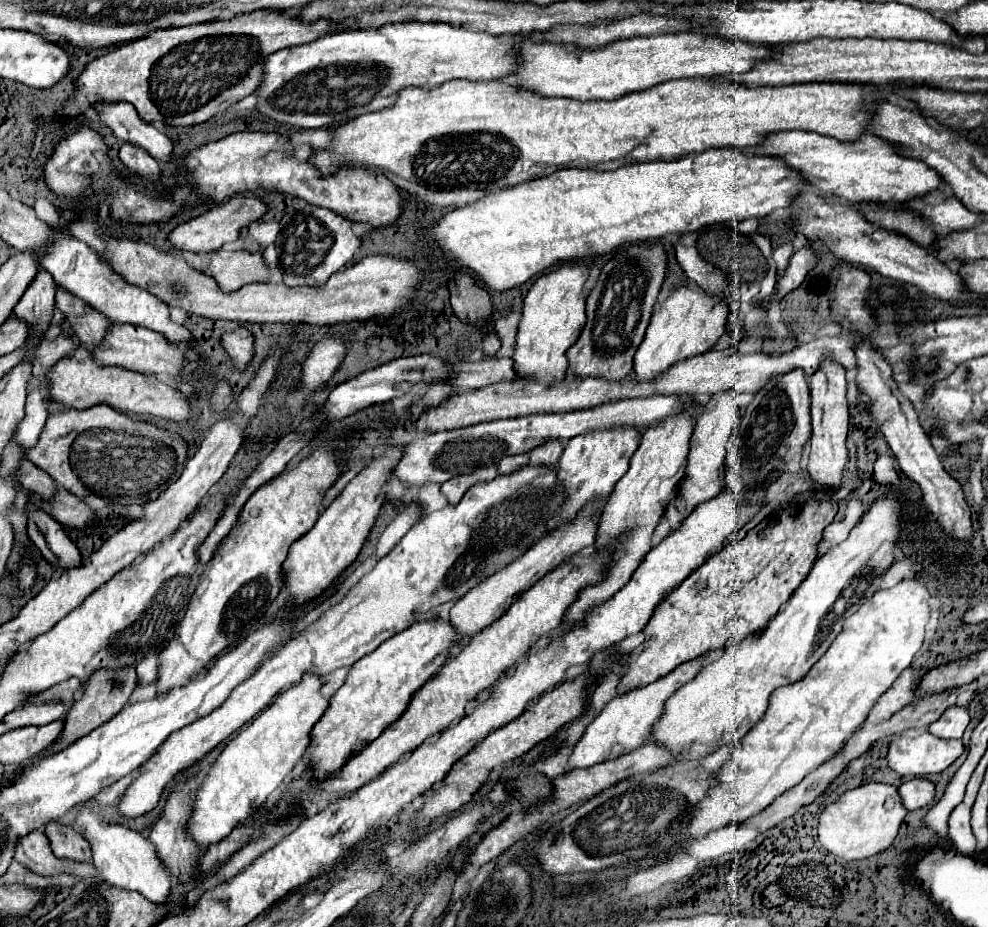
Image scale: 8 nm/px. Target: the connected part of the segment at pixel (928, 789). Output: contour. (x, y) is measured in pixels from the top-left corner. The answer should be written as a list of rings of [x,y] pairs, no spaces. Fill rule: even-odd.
[[[913,778],[899,786],[899,796],[907,810],[917,810],[935,798],[935,784],[925,778]]]

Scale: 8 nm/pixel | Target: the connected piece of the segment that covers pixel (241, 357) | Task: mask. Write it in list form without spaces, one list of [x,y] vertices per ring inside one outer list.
[[[237,326],[229,332],[223,332],[221,334],[221,346],[225,348],[225,352],[231,358],[231,362],[235,364],[235,368],[241,370],[241,372],[247,370],[249,362],[255,356],[253,334],[245,326]]]

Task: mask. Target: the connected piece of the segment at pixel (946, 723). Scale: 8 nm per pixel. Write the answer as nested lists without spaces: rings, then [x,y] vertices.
[[[951,706],[943,712],[941,720],[933,722],[929,726],[929,732],[937,738],[945,738],[945,740],[951,740],[951,738],[961,738],[965,728],[969,724],[969,712],[961,706]]]

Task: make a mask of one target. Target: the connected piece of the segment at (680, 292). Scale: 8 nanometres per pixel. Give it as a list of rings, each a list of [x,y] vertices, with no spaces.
[[[689,288],[673,290],[663,302],[661,310],[653,314],[647,326],[645,340],[635,352],[631,378],[635,382],[653,380],[657,378],[657,374],[667,372],[673,364],[709,352],[725,334],[725,324],[727,324],[727,306],[725,302],[719,302],[719,298],[713,298],[707,292],[691,292]]]

